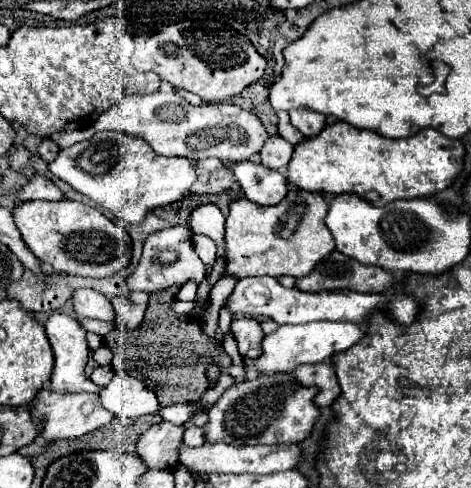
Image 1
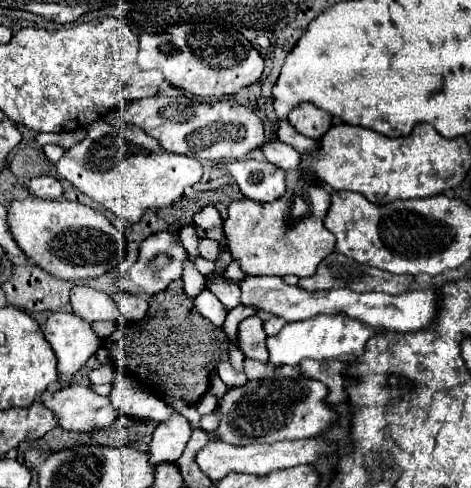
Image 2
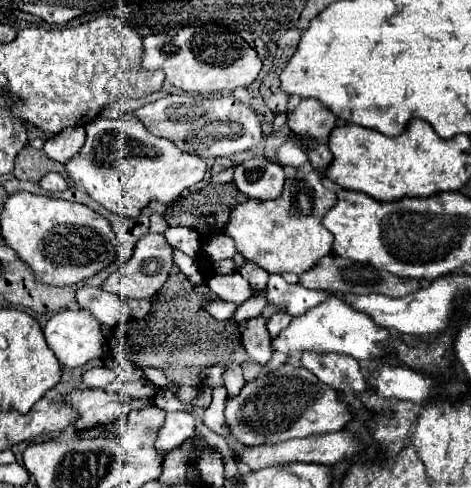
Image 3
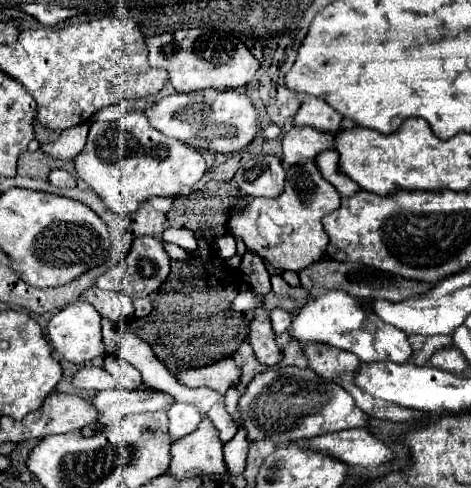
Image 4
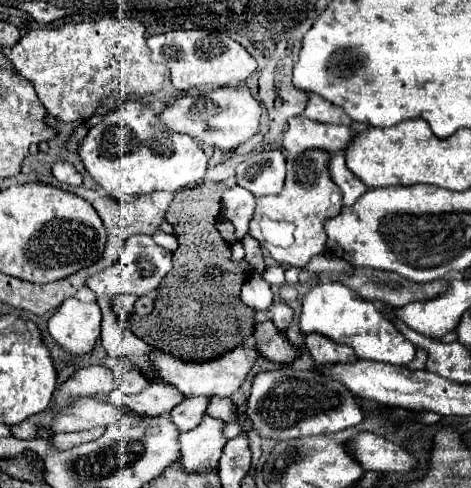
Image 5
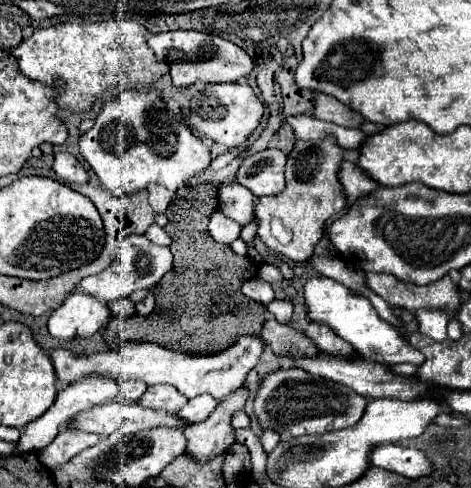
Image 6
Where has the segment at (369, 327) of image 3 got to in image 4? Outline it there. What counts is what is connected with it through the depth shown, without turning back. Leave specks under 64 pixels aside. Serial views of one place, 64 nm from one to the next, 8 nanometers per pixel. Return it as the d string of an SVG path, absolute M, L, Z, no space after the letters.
M324 290L318 296L312 296L306 306L300 308L298 316L294 316L288 332L302 344L322 342L340 350L350 350L362 362L390 360L396 364L404 364L412 356L412 348L404 332L392 328L392 324L384 324L366 302L356 300L344 290Z

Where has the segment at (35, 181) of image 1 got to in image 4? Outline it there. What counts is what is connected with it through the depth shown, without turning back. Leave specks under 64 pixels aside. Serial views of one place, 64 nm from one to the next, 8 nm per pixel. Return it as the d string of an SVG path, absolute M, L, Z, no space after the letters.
M62 168L52 170L50 176L48 176L48 180L50 180L52 184L56 184L56 186L68 186L68 188L76 186L76 176L70 174L68 170L62 170Z

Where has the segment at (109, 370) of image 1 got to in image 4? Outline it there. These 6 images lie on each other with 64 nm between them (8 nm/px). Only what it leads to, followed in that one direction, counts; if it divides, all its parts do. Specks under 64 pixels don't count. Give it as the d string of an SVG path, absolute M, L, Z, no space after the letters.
M84 366L78 370L78 374L72 380L74 388L82 388L82 390L108 390L114 388L116 382L114 378L104 370L104 368L96 368L96 366Z

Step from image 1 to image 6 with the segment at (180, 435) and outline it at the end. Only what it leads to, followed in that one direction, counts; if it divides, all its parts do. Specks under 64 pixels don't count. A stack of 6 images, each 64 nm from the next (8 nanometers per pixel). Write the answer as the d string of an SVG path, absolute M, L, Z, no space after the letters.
M202 394L202 396L188 400L188 404L178 414L184 416L184 420L188 420L190 424L196 424L196 422L206 420L206 416L210 416L214 412L216 404L218 404L218 400L214 396Z

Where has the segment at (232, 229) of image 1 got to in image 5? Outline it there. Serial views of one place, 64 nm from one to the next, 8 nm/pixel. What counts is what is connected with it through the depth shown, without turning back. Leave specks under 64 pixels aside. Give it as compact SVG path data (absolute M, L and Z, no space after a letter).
M312 148L286 160L286 184L276 196L256 198L256 212L250 222L250 234L272 254L280 264L302 268L312 256L324 252L326 232L324 222L342 210L342 192L336 188L328 164L332 152Z

